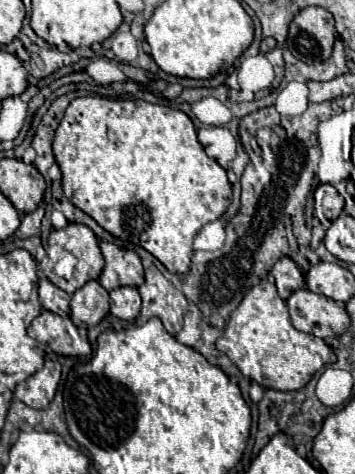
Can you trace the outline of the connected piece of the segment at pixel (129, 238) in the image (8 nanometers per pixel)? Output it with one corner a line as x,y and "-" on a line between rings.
78,97
68,105
58,125
52,149
62,169
62,187
68,201
116,239
152,253
176,275
182,275
190,267
196,233
206,223
220,219
232,201
226,171
204,153
190,117
166,105
152,105
142,99

